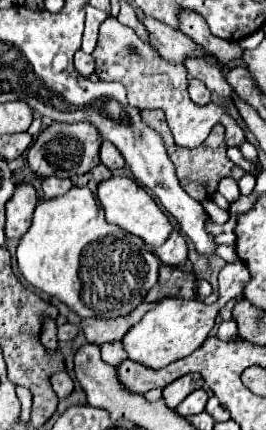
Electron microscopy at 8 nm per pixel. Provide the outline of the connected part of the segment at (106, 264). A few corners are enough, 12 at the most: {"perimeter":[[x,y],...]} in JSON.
{"perimeter":[[45,177],[21,275],[79,317],[131,313],[161,261]]}

